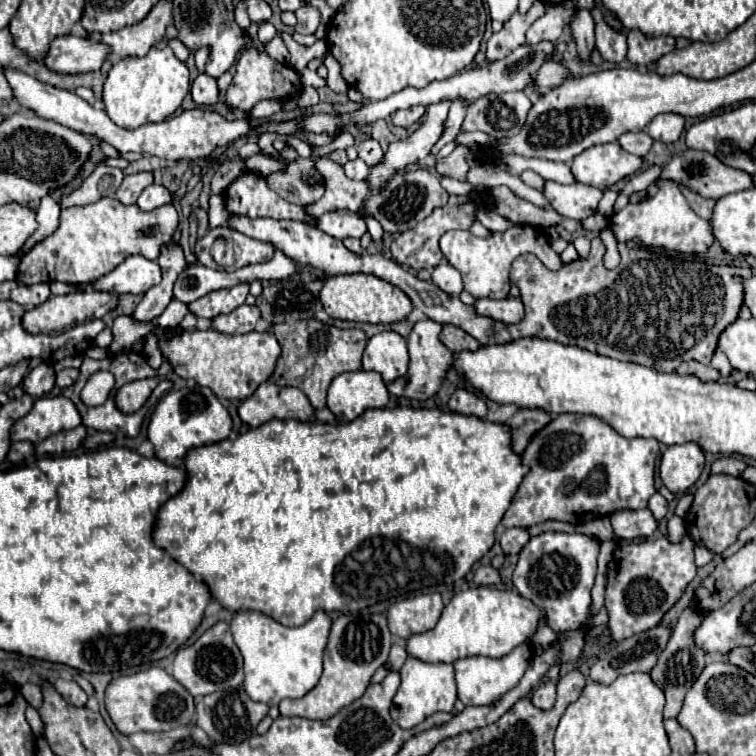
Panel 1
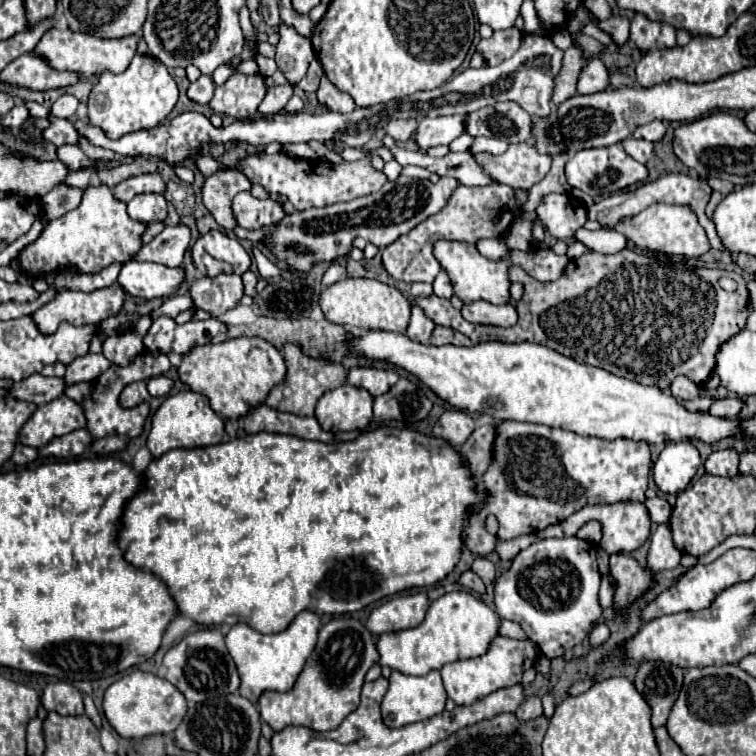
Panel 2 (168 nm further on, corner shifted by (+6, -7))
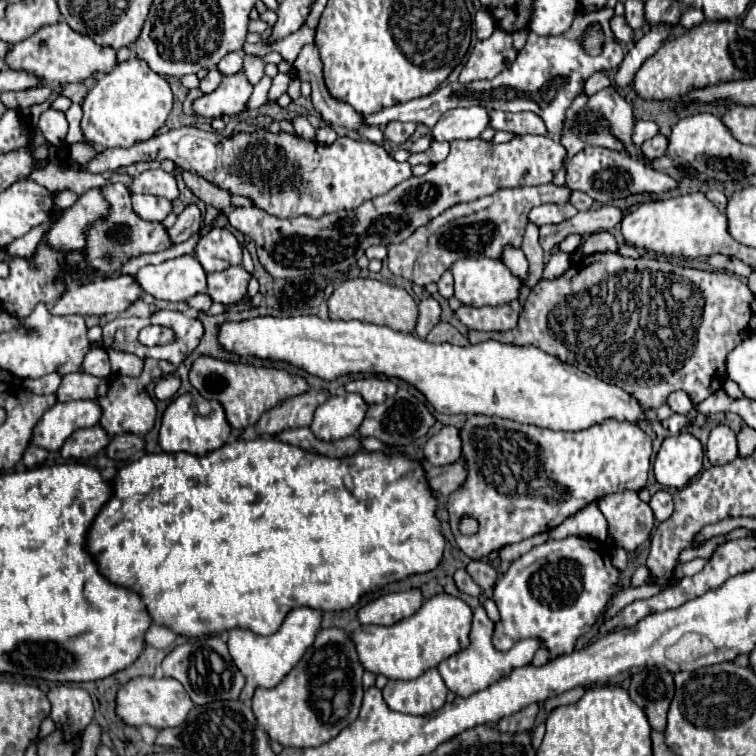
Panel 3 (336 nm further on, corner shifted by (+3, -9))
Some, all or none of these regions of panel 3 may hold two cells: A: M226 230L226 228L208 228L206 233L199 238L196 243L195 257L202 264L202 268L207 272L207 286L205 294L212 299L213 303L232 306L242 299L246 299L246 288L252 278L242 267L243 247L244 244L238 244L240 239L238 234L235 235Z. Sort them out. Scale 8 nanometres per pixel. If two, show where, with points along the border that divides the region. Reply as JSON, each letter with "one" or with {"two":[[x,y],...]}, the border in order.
{"A":{"two":[[241,265],[232,264],[226,269],[207,273]]}}

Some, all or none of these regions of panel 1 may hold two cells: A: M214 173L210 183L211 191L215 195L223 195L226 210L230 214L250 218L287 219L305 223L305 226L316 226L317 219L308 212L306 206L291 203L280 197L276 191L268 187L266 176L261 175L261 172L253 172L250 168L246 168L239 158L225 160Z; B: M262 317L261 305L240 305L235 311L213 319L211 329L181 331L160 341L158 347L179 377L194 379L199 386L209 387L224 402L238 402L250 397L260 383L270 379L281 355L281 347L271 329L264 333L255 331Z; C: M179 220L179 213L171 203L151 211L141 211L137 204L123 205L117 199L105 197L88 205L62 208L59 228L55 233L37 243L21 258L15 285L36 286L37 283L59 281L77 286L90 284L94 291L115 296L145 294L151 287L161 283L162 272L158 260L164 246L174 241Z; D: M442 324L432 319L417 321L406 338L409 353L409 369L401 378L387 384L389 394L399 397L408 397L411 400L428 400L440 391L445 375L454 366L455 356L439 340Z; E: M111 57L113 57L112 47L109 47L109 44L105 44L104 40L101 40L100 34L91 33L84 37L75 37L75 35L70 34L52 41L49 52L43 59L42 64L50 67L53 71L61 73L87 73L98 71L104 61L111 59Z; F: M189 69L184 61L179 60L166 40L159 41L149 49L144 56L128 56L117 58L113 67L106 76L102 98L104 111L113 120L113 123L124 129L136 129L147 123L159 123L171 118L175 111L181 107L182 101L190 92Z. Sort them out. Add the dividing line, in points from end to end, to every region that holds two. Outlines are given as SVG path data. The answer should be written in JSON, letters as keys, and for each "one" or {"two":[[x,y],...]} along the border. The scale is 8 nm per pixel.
{"A":{"two":[[246,169],[224,189],[222,194]]},"B":{"two":[[211,328],[227,333],[244,333],[254,330]]},"C":{"two":[[157,262],[140,254],[131,254],[106,274],[89,283]]},"D":"one","E":"one","F":"one"}

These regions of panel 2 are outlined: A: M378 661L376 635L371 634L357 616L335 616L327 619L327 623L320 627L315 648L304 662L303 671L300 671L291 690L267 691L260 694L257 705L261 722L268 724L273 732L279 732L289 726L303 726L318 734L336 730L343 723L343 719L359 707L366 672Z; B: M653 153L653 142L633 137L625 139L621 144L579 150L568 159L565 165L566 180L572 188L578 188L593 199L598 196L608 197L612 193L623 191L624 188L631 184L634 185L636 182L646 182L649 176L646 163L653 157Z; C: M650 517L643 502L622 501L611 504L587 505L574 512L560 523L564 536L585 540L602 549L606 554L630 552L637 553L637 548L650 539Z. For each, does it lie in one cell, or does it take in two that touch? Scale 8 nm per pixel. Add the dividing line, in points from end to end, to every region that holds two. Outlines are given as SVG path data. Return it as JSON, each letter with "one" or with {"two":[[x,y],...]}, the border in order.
{"A":"one","B":{"two":[[621,144],[632,157],[645,164]]},"C":{"two":[[575,534],[587,521],[595,519],[601,525],[601,537],[598,546]]}}

